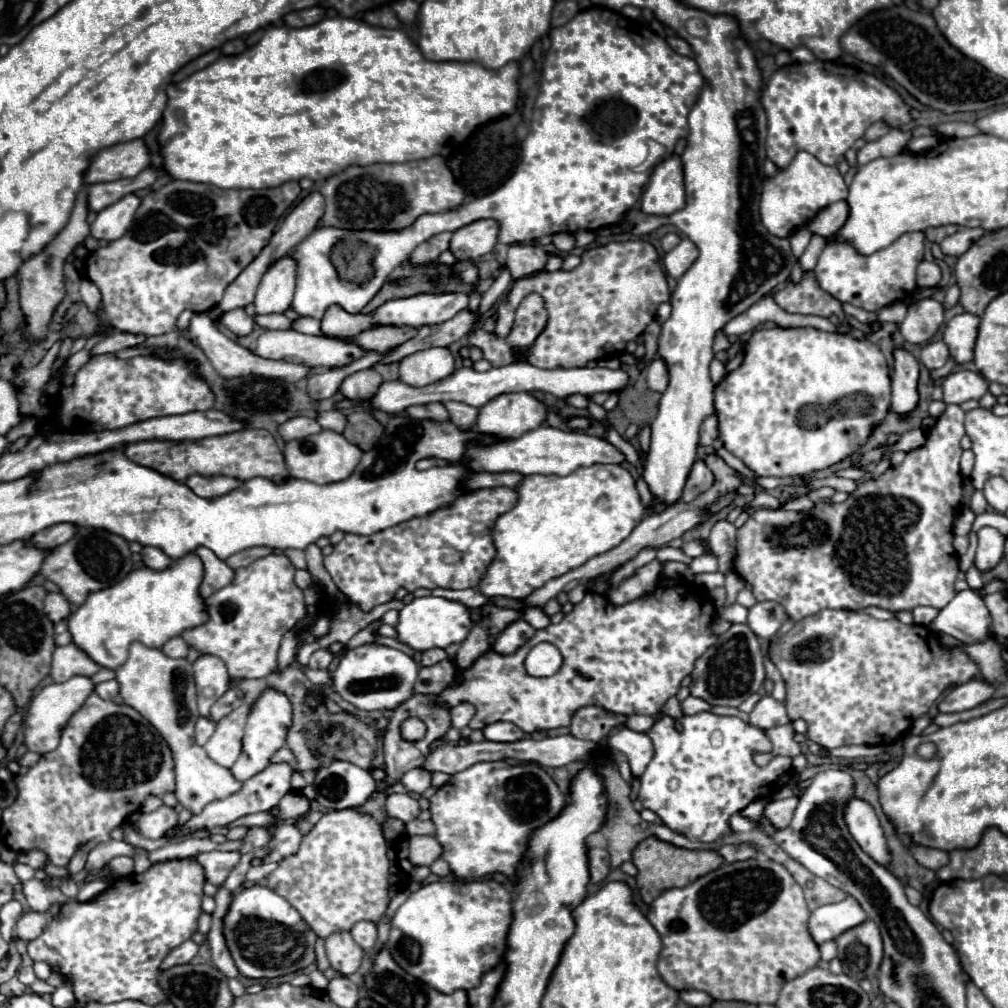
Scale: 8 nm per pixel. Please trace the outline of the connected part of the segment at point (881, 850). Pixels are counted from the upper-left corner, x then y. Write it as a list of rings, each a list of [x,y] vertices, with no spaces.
[[[852,798],[844,810],[844,820],[848,824],[850,834],[860,844],[860,848],[878,864],[890,866],[892,856],[888,850],[888,842],[880,820],[876,818],[872,806],[864,800]]]

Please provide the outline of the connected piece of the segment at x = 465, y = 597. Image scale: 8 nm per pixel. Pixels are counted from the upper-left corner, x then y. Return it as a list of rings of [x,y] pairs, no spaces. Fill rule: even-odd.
[[[436,588],[432,592],[434,596],[446,598],[446,600],[456,600],[468,608],[484,608],[488,604],[492,604],[492,600],[488,600],[484,594],[480,594],[474,588],[466,588],[466,590],[444,590],[444,588]]]

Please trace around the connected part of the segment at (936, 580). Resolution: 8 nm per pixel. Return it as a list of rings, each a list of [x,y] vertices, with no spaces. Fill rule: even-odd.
[[[948,404],[946,412],[936,420],[936,424],[928,430],[926,436],[926,444],[908,452],[904,462],[898,466],[888,468],[882,476],[878,478],[868,478],[862,480],[862,484],[858,484],[858,488],[848,496],[846,502],[842,504],[824,504],[818,502],[812,510],[808,512],[786,512],[786,510],[756,510],[746,524],[738,530],[738,546],[736,546],[736,572],[752,586],[752,592],[756,596],[756,600],[774,600],[778,604],[784,606],[786,614],[792,620],[802,620],[806,616],[812,616],[824,608],[834,608],[834,610],[862,610],[866,606],[878,606],[878,608],[886,608],[892,612],[900,612],[900,610],[908,610],[912,612],[918,606],[932,606],[932,608],[944,608],[952,596],[954,596],[954,580],[958,576],[958,554],[952,546],[952,522],[954,516],[958,514],[962,500],[962,474],[960,472],[960,459],[963,449],[960,448],[960,440],[964,436],[964,410],[956,404]],[[778,534],[788,536],[788,540],[778,540]]]

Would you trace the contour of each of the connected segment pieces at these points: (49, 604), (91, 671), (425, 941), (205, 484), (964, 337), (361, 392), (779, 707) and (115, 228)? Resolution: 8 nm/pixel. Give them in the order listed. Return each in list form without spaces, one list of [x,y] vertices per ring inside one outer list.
[[[52,592],[52,594],[46,596],[44,612],[56,624],[56,622],[60,622],[60,620],[70,616],[70,602],[60,592]]]
[[[68,644],[68,646],[58,646],[54,650],[50,676],[52,676],[54,682],[64,682],[64,680],[70,680],[72,676],[92,678],[98,670],[100,670],[100,666],[94,660],[90,660],[74,644]]]
[[[496,880],[474,882],[432,882],[412,892],[408,900],[398,908],[388,938],[392,958],[412,976],[424,980],[438,992],[452,994],[456,990],[470,990],[480,984],[480,978],[492,970],[504,956],[506,934],[512,922],[512,898],[510,892]]]
[[[190,476],[184,484],[188,484],[188,488],[192,488],[192,492],[196,492],[202,498],[216,498],[216,496],[224,496],[232,490],[236,490],[240,486],[238,480],[234,478],[226,478],[226,476]]]
[[[960,314],[954,316],[944,330],[944,344],[950,350],[950,356],[956,364],[968,364],[972,362],[972,350],[978,334],[978,322],[980,318],[974,314]]]
[[[368,368],[346,376],[340,386],[340,392],[344,394],[344,398],[370,398],[374,396],[380,384],[382,376],[374,368]]]
[[[768,694],[762,696],[762,700],[750,712],[750,724],[758,728],[774,728],[774,726],[782,726],[788,722],[790,718],[786,714],[786,706]]]
[[[128,194],[122,200],[118,200],[116,204],[98,212],[96,220],[90,226],[92,238],[112,242],[112,240],[118,240],[120,236],[124,236],[124,232],[128,230],[128,226],[134,220],[138,206],[140,206],[140,198],[134,194]]]

